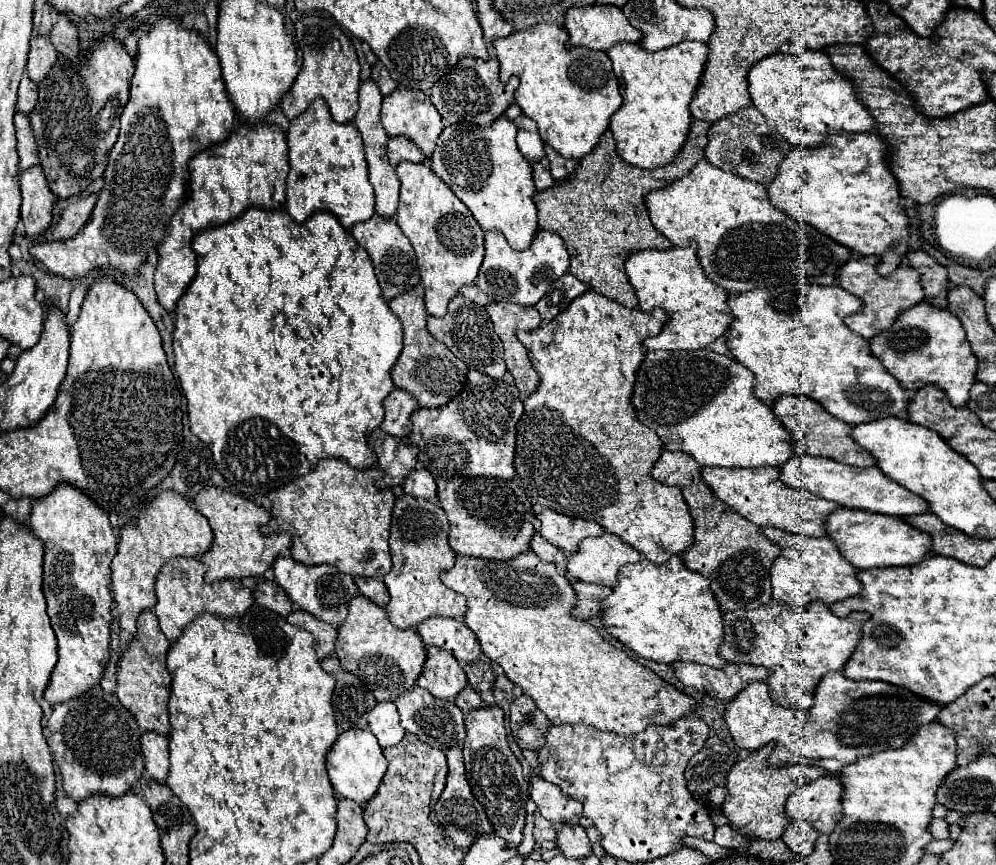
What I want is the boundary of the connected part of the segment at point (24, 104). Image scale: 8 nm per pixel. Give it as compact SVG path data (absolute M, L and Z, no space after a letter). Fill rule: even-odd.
M23 75L17 93L17 109L27 115L29 111L33 111L35 103L37 103L37 83L31 81L27 75Z

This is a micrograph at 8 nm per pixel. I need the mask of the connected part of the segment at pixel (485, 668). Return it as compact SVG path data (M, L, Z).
M477 659L475 663L469 663L463 667L465 669L465 675L467 675L467 683L483 693L483 691L491 691L493 685L495 685L495 677L491 673L491 665L487 659Z

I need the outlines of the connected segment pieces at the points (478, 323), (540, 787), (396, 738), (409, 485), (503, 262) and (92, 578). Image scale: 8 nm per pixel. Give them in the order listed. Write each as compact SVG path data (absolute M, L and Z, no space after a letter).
M455 295L447 307L445 317L433 317L433 315L427 317L427 329L435 339L443 341L447 349L457 353L459 359L465 361L469 369L477 369L493 379L501 379L507 373L503 351L501 351L501 341L497 339L497 333L493 331L493 321L489 319L485 307L475 305L463 295Z
M533 771L529 777L531 777L531 799L537 803L537 809L545 819L549 819L555 825L577 821L577 817L581 817L579 801L565 797L557 785L545 781Z
M391 701L377 703L367 715L367 725L373 731L373 735L379 739L381 747L397 745L405 735L405 729L399 725L397 707Z
M413 469L401 483L403 491L407 495L419 497L419 499L433 499L437 501L437 485L429 471L425 469Z
M485 231L485 259L475 283L495 301L513 301L519 305L535 305L549 289L549 283L565 275L569 269L569 253L557 233L537 231L533 243L525 251L515 251L499 231Z
M61 483L53 493L31 501L29 525L45 543L43 593L59 643L59 661L45 689L45 699L55 705L95 687L109 661L109 611L113 603L109 565L117 553L117 535L109 523L109 513L69 483Z

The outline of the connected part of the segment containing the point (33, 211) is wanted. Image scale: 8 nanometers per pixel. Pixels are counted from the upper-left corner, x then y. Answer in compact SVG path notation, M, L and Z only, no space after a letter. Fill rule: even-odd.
M39 165L21 171L21 221L29 237L39 237L51 223L55 197Z

